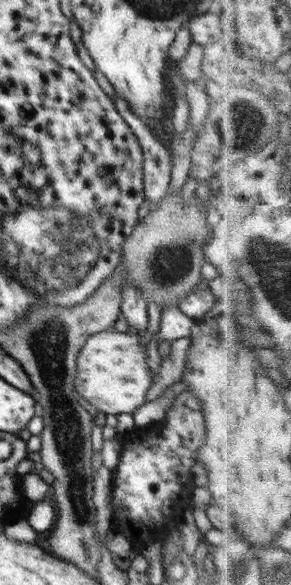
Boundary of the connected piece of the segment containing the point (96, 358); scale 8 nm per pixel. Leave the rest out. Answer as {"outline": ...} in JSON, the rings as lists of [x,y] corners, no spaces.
{"outline":[[[106,329],[87,338],[78,352],[76,366],[76,392],[98,411],[108,414],[133,414],[146,402],[148,388],[152,386],[152,371],[146,363],[147,347],[142,347],[141,336],[136,333]]]}

